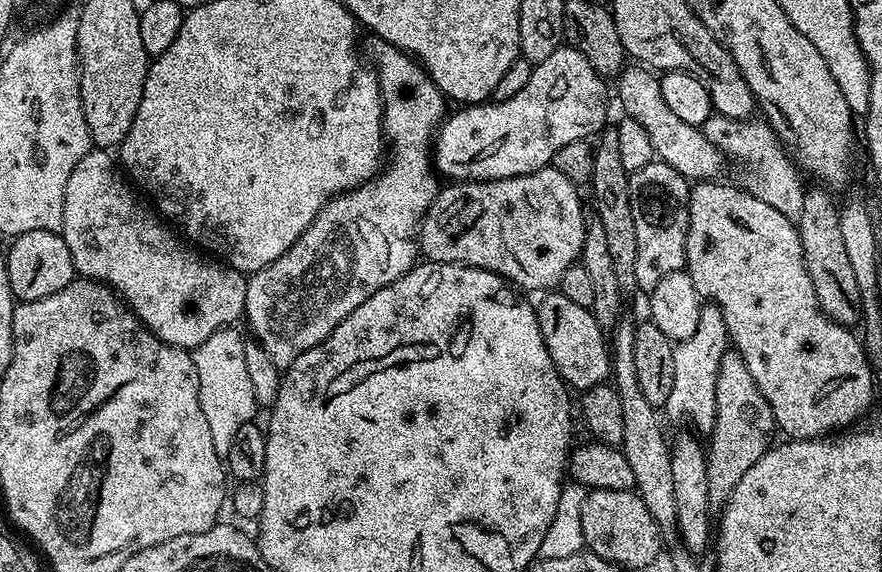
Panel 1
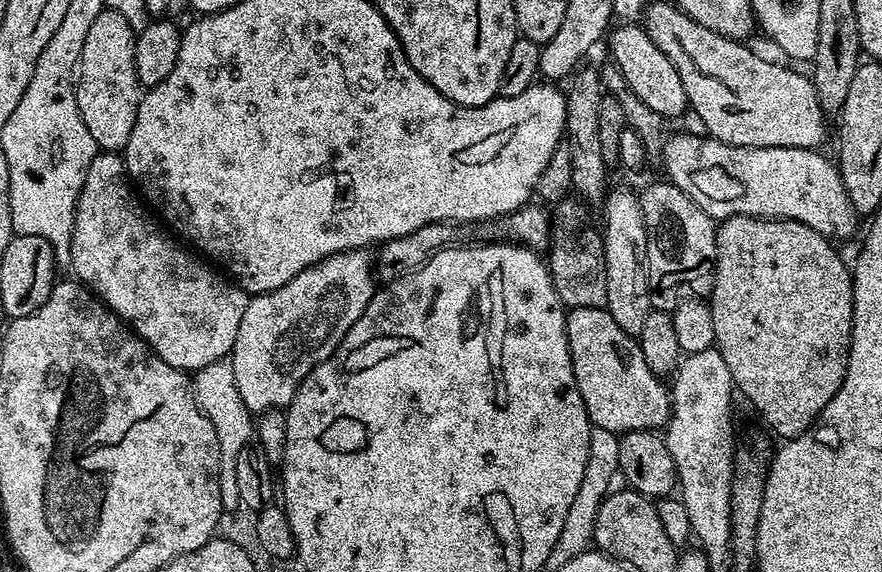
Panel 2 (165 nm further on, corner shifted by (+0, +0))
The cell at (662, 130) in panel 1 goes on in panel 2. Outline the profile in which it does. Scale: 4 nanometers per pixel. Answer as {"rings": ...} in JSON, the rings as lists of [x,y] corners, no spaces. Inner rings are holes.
{"rings":[[[683,130],[677,131],[677,136],[669,135],[662,145],[664,168],[668,171],[667,179],[671,183],[678,185],[699,208],[706,210],[706,214],[717,222],[725,220],[728,216],[761,216],[763,220],[797,220],[814,230],[818,230],[818,234],[827,237],[837,238],[836,236],[848,236],[855,230],[858,217],[856,211],[852,209],[852,203],[844,189],[839,167],[833,161],[831,164],[822,153],[823,151],[814,148],[791,148],[790,146],[766,146],[765,148],[733,146],[732,144],[724,144],[721,140],[713,140],[707,135],[691,136]]]}

